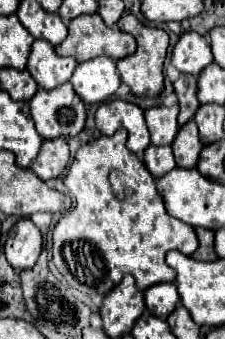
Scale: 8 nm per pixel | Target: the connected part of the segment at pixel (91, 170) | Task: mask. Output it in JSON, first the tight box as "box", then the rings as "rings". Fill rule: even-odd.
{"box":[53,129,197,295],"rings":[[[119,129],[111,137],[79,147],[65,177],[73,205],[53,229],[53,263],[71,287],[87,295],[109,293],[123,275],[133,275],[141,291],[155,283],[175,281],[175,271],[165,263],[167,251],[183,247],[179,251],[191,255],[197,249],[193,227],[165,211],[153,175],[125,147],[125,141],[127,131]]]}

